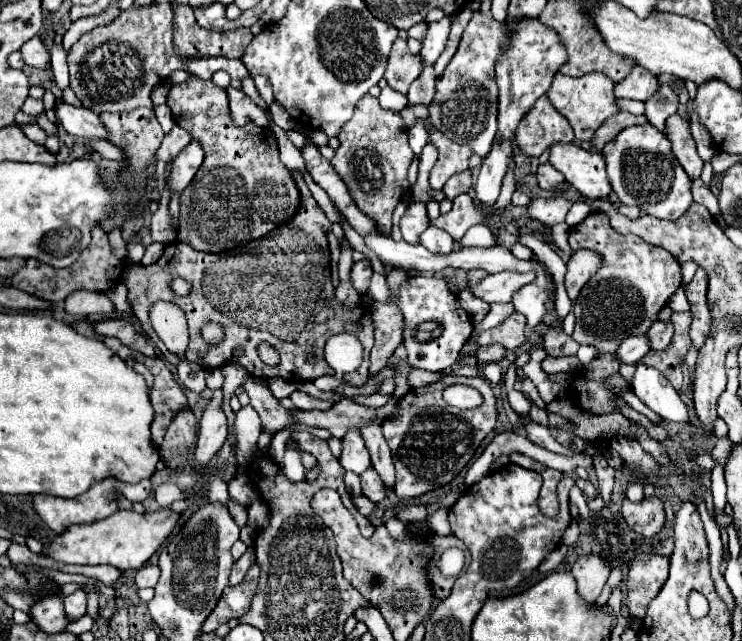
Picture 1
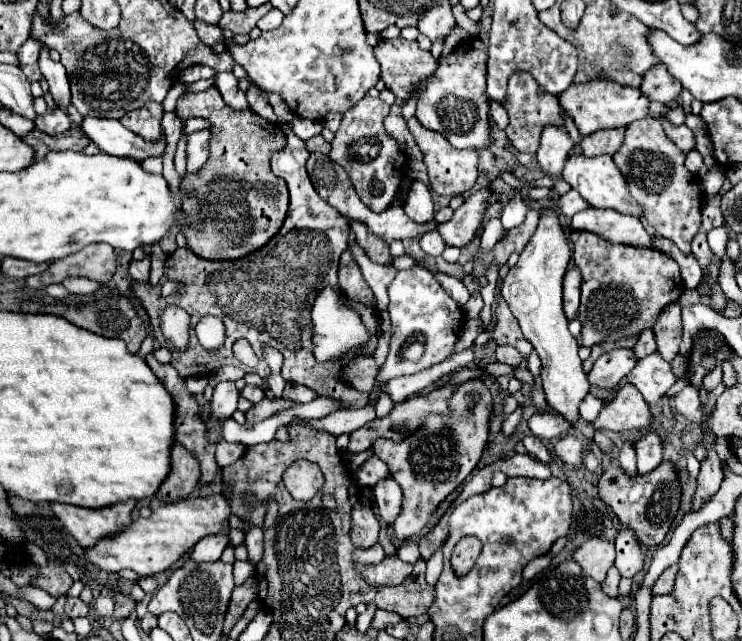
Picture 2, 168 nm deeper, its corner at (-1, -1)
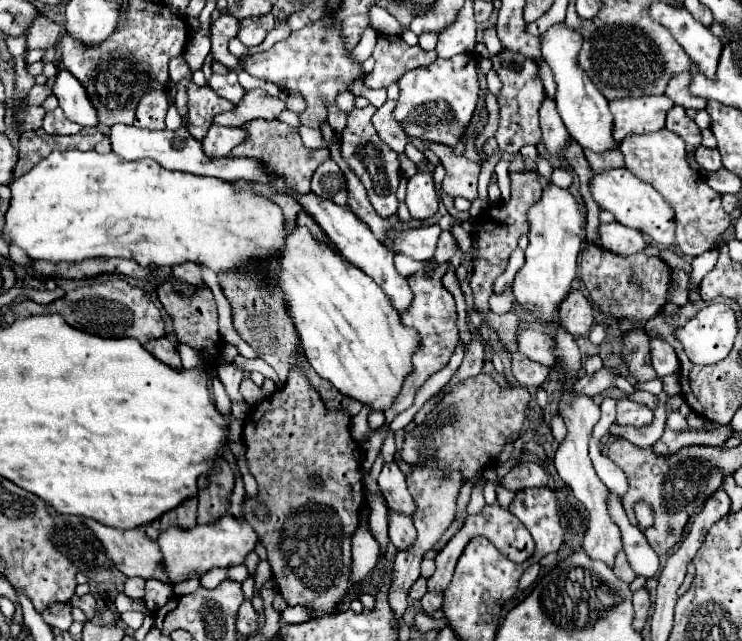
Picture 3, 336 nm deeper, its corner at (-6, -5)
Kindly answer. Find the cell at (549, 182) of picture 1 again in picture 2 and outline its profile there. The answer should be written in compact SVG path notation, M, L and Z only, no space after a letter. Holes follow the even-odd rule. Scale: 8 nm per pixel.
M545 126L545 130L541 132L541 146L537 150L537 160L539 160L541 170L549 176L561 174L565 166L565 158L569 156L573 146L575 142L571 140L565 128Z

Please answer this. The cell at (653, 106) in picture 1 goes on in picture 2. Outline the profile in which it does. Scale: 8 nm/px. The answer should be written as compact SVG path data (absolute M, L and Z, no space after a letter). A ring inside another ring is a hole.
M661 120L663 122L663 128L665 128L665 134L683 150L683 152L691 152L695 148L695 138L693 138L693 132L683 124L683 126L673 126L671 122L667 120Z

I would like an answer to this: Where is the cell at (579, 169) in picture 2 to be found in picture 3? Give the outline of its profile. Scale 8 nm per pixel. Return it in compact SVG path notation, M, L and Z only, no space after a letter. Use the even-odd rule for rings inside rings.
M626 168L616 170L604 170L596 172L590 178L590 194L594 202L600 206L600 210L608 210L614 214L616 222L636 228L642 234L648 234L656 244L672 246L674 244L674 216L670 206L666 206L664 198L654 190L650 184L638 180L634 174L630 174Z

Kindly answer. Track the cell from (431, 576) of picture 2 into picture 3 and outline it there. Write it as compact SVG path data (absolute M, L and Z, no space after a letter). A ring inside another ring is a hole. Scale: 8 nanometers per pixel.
M426 592L424 598L422 598L422 608L426 614L432 614L436 612L440 606L442 606L442 598L444 598L444 592Z

